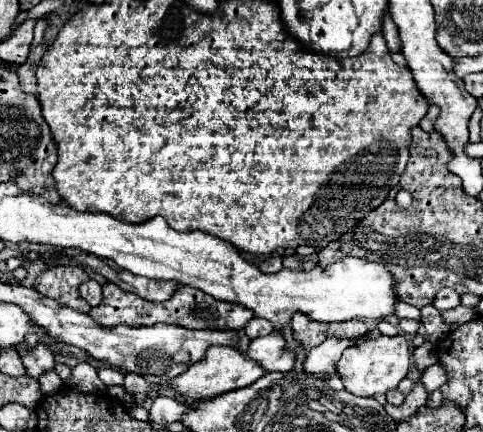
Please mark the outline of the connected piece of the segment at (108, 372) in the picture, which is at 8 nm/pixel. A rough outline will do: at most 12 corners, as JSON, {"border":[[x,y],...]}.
{"border":[[112,367],[100,369],[106,391],[124,383],[124,373]]}

